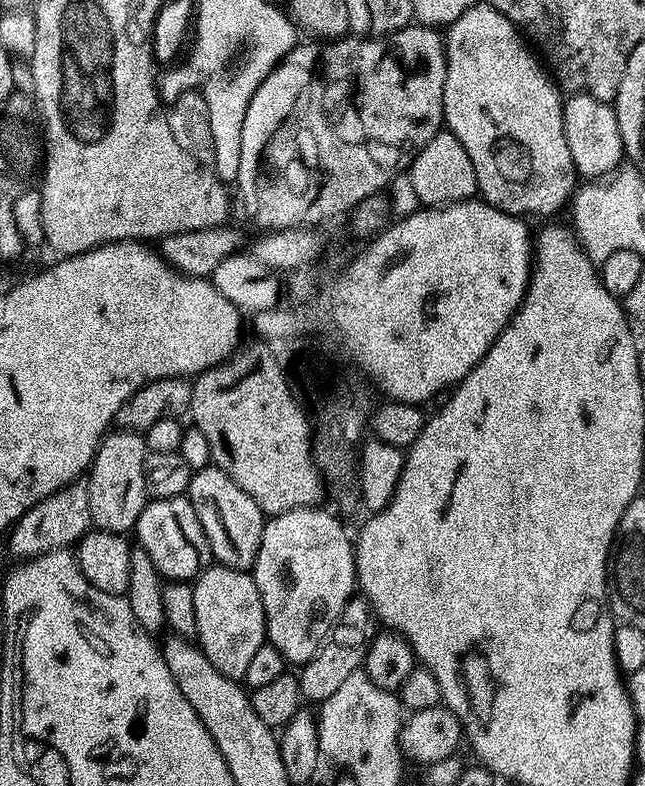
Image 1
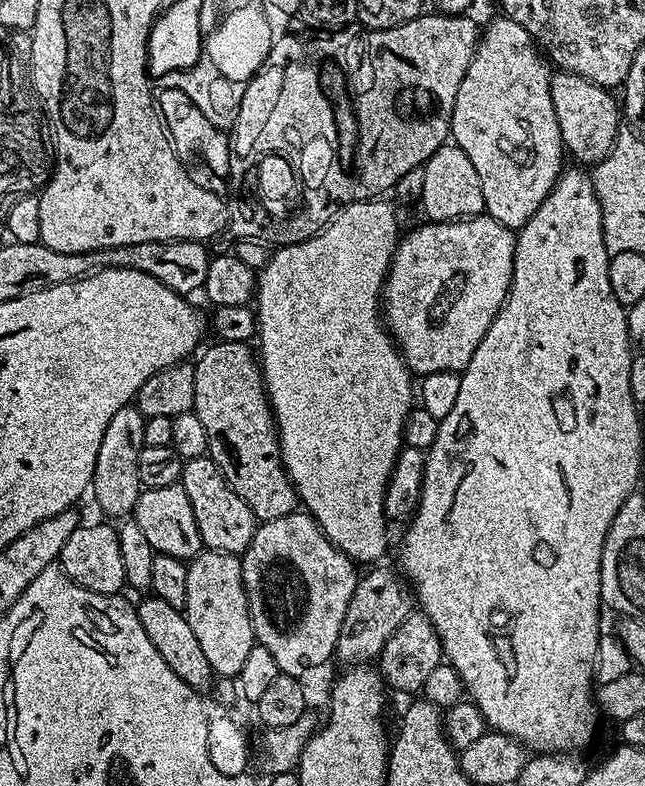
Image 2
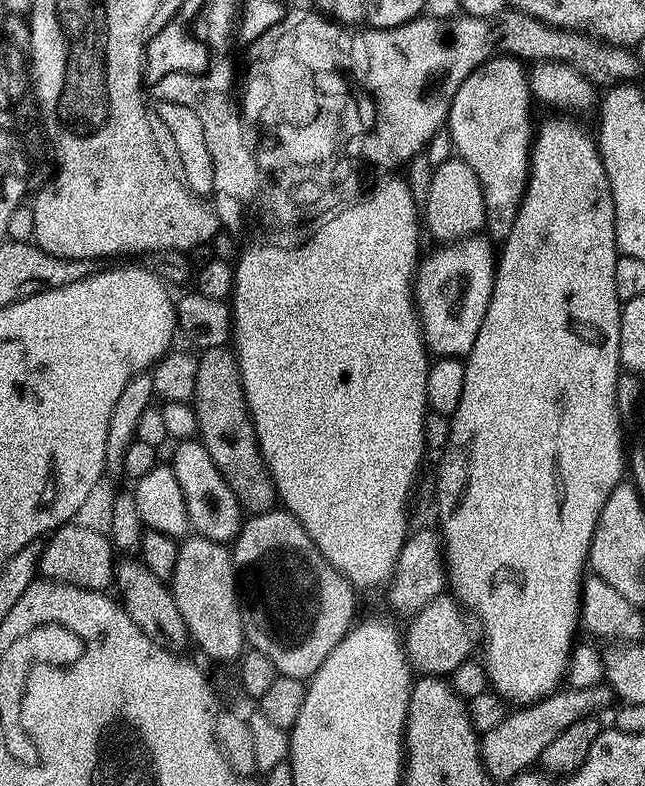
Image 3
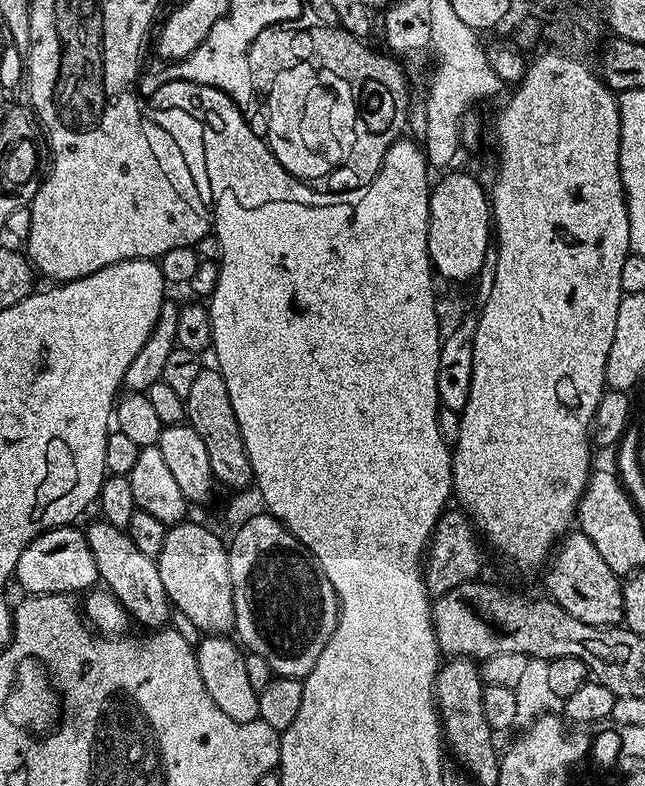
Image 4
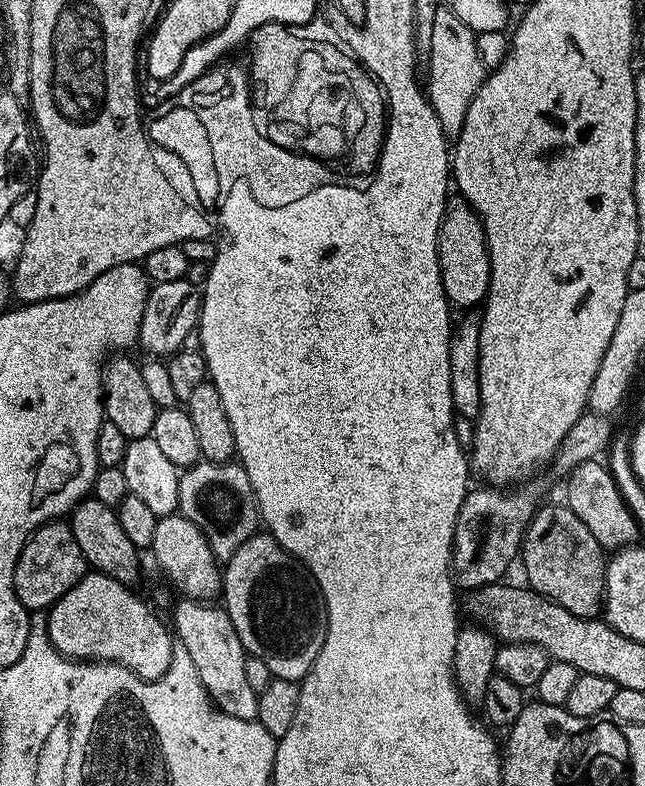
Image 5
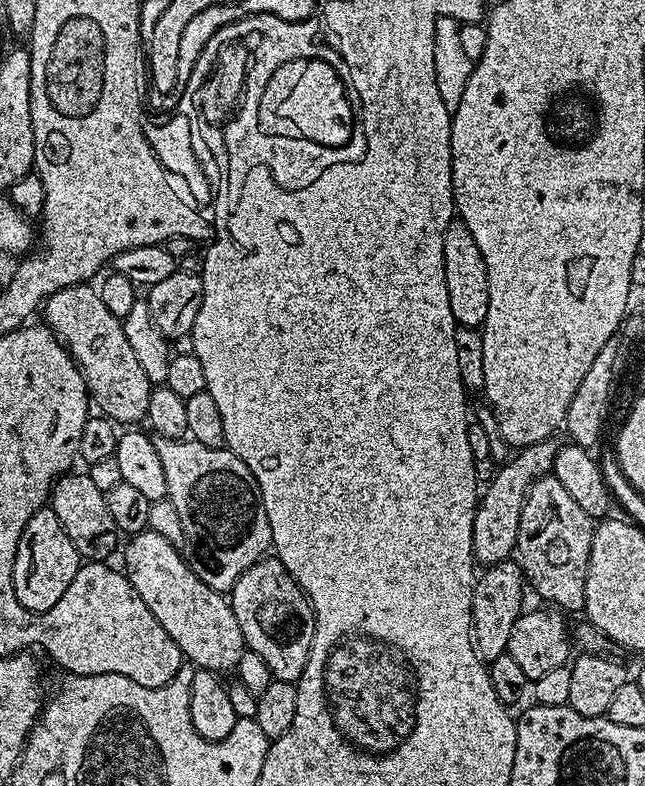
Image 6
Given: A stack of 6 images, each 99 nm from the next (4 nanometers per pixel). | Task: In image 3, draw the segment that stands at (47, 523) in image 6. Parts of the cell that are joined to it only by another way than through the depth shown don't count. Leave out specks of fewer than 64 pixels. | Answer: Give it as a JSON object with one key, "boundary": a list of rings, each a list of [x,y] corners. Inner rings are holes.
{"boundary":[[[69,522],[63,524],[47,537],[40,554],[38,572],[41,577],[56,580],[59,584],[72,584],[76,588],[91,588],[93,590],[107,589],[107,584],[111,585],[114,580],[114,549],[112,541],[108,539],[103,531],[96,528],[87,528],[81,522]]]}

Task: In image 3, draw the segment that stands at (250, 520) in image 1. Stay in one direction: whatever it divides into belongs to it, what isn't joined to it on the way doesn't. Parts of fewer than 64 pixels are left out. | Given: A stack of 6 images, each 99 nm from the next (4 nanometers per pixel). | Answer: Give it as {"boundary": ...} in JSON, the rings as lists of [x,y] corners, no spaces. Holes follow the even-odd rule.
{"boundary":[[[199,439],[181,440],[173,448],[176,449],[172,452],[170,466],[174,470],[174,478],[178,478],[178,486],[182,486],[182,498],[186,498],[191,531],[219,544],[231,545],[246,519],[234,490],[230,490],[224,475],[218,466],[214,466],[214,458],[210,458],[206,446]]]}

